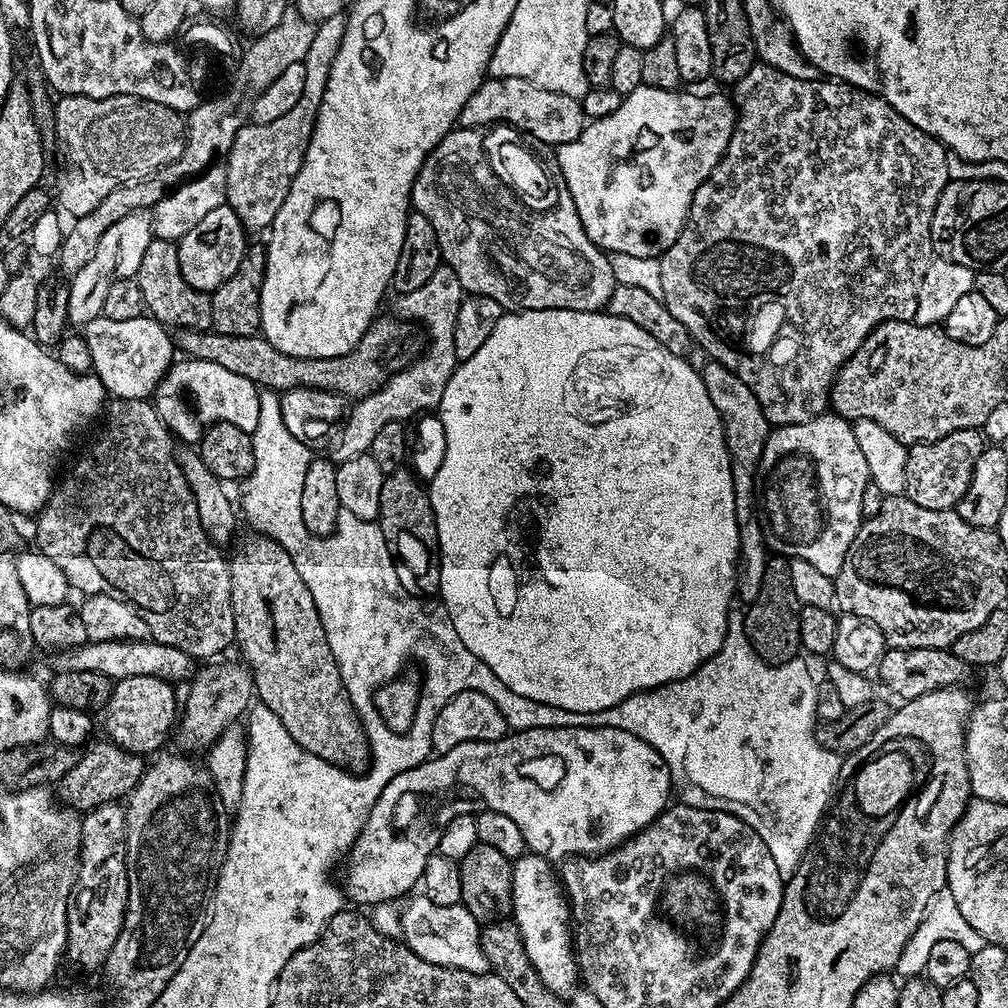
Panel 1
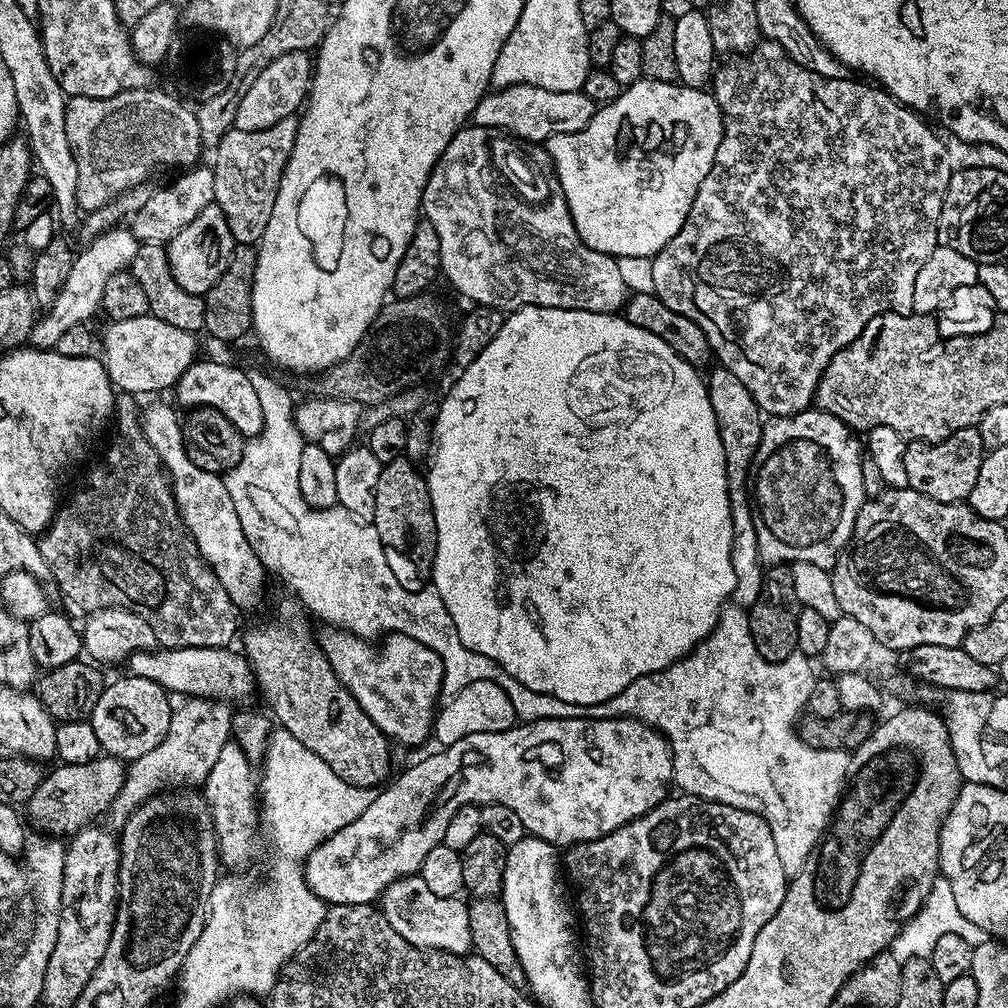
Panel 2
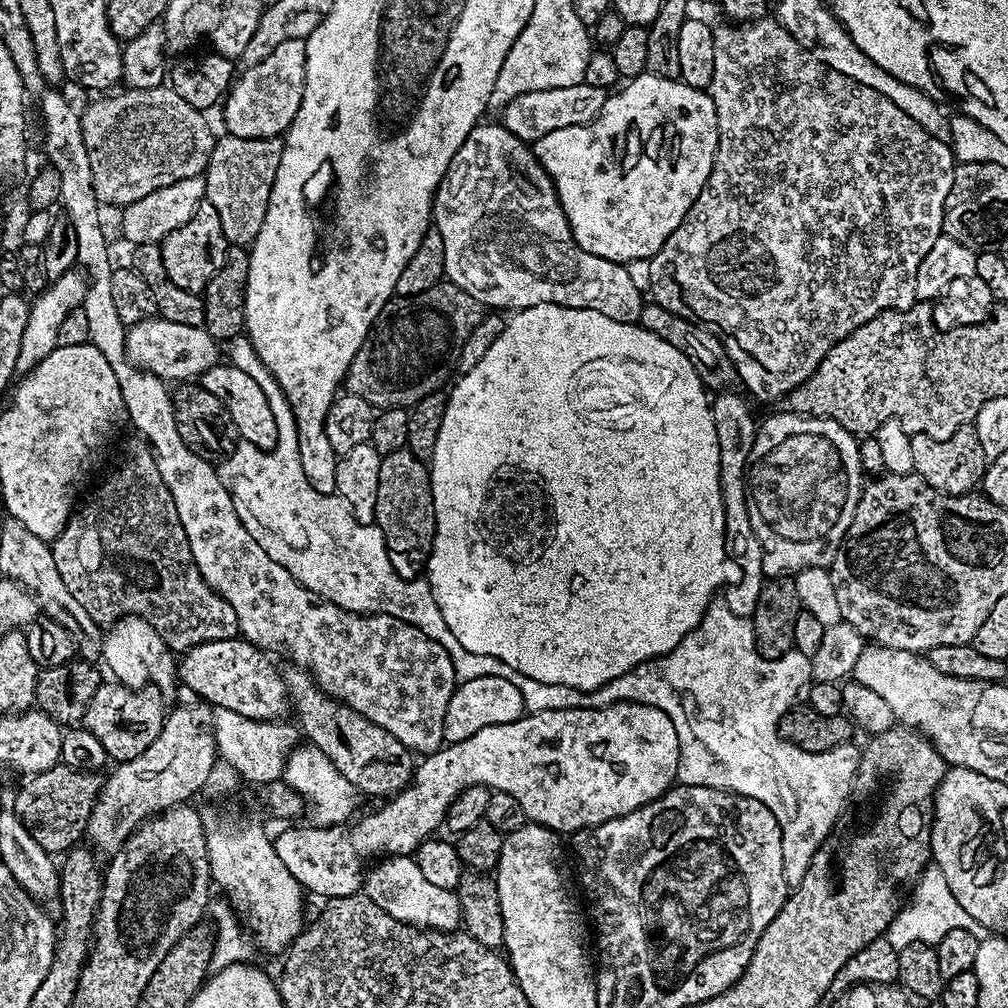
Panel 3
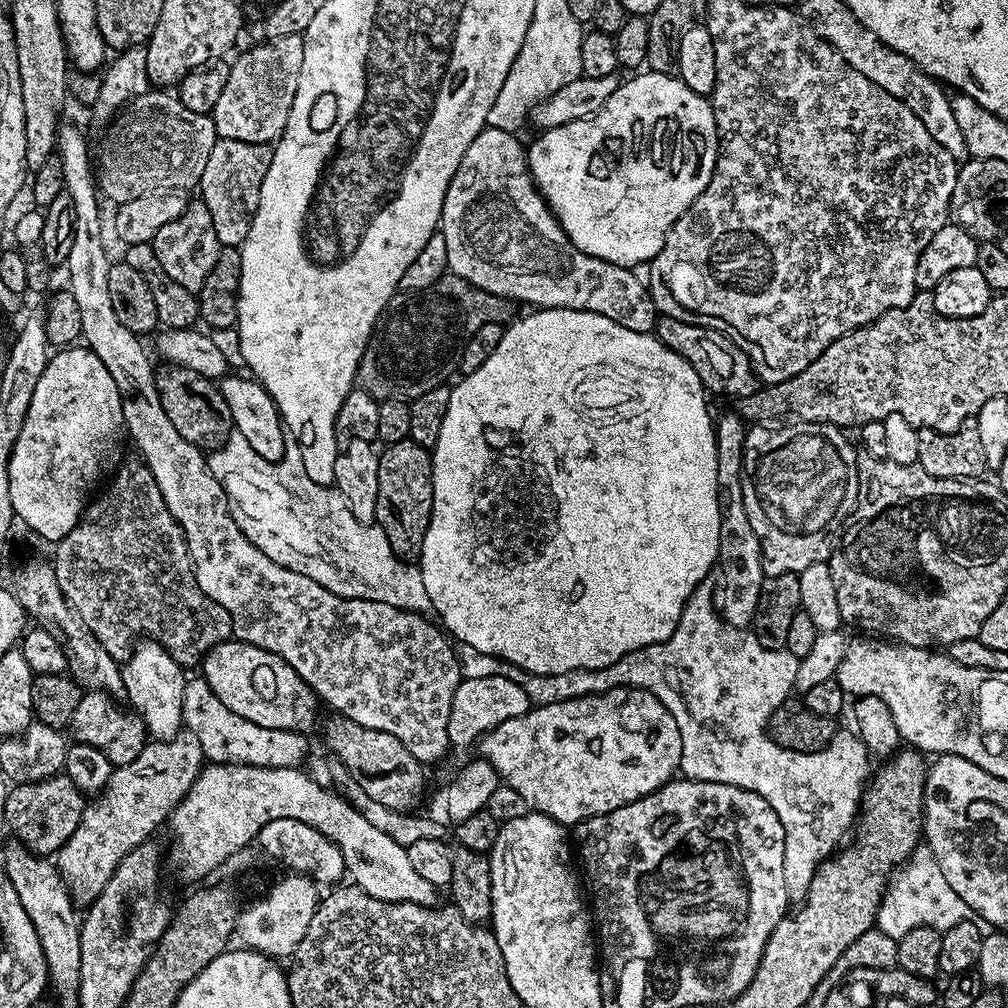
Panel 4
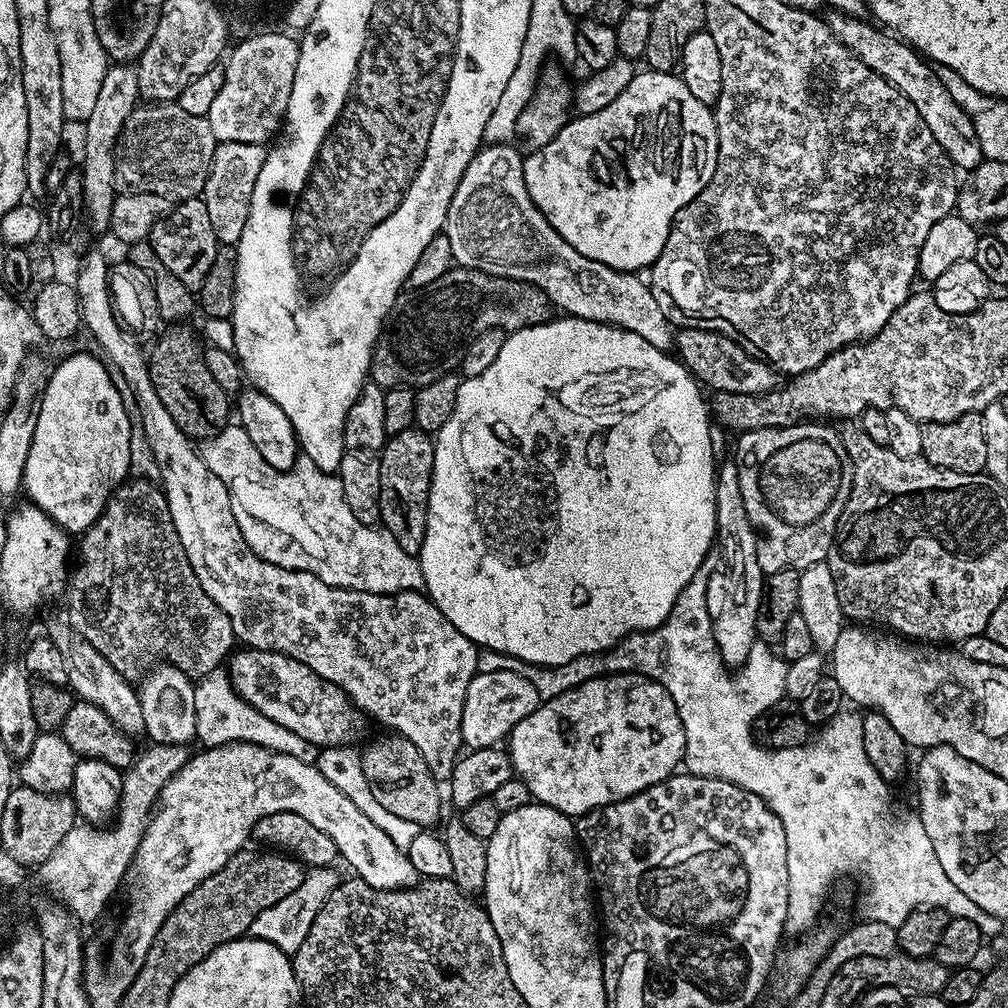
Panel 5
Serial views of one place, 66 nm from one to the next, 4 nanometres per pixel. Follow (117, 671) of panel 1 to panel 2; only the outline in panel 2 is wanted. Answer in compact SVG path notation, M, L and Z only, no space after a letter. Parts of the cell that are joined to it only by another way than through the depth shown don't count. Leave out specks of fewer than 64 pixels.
M157 647L151 652L135 652L126 664L131 675L150 678L158 682L169 694L181 692L184 698L207 698L225 702L244 700L257 691L256 675L248 664L247 656L227 648L165 648Z

